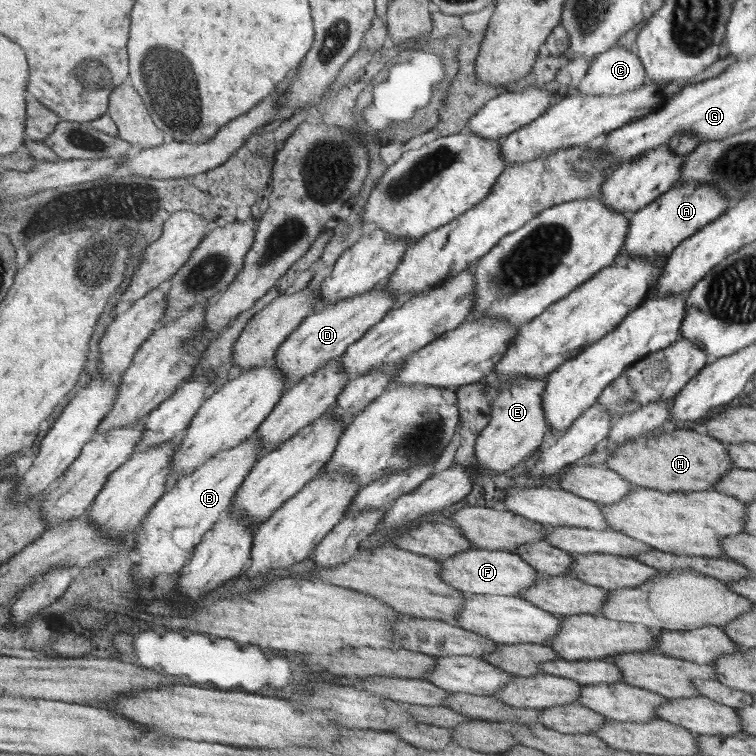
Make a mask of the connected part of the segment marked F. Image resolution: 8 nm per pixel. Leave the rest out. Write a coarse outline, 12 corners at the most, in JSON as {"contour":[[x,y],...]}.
{"contour":[[471,548],[440,562],[472,594],[522,596],[540,579],[521,556]]}

